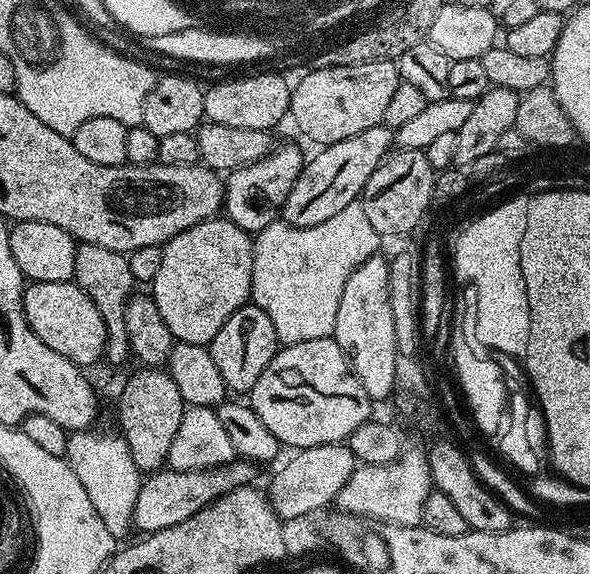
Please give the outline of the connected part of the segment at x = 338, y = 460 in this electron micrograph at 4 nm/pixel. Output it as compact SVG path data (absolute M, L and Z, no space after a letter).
M347 443L310 446L299 449L284 464L284 469L272 480L270 503L280 515L281 521L319 513L340 491L352 483L352 475L358 466L355 454Z

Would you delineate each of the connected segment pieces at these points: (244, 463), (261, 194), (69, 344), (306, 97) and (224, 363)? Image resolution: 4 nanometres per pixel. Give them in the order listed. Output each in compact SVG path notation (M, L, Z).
M237 458L228 464L217 464L214 468L175 472L174 469L165 466L145 475L140 481L138 498L134 502L132 527L137 533L140 531L140 534L147 534L178 526L186 522L186 518L198 514L213 500L225 496L227 492L251 485L255 481L252 479L255 478L256 471L258 468L253 461Z
M292 144L273 147L271 151L245 168L227 173L224 180L223 211L227 219L249 234L255 234L270 226L281 215L286 198L304 168L306 156L303 156Z
M32 282L24 290L24 313L26 322L50 350L58 350L62 358L81 366L92 364L104 355L106 346L106 326L98 306L75 282Z
M391 60L334 65L305 72L305 76L292 88L290 120L300 127L302 135L317 140L320 146L342 142L342 138L350 138L381 123L386 114L386 106L401 81L399 67Z
M246 303L237 312L230 314L230 318L226 318L222 330L214 334L207 349L214 358L214 366L218 366L218 374L222 374L225 389L232 394L251 393L254 382L262 378L262 370L270 366L278 351L274 322L270 322L266 310L262 310L257 304Z

